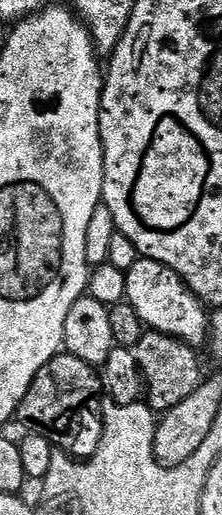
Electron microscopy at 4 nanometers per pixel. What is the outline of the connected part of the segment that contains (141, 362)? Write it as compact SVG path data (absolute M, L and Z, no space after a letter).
M146 330L133 351L144 381L145 399L155 413L169 412L171 408L184 402L184 398L188 398L188 394L195 392L203 382L204 373L202 364L198 361L198 352L185 341L169 336L168 333Z

